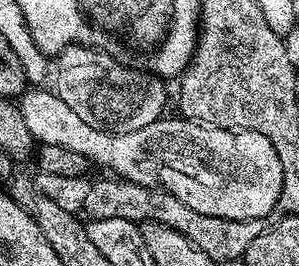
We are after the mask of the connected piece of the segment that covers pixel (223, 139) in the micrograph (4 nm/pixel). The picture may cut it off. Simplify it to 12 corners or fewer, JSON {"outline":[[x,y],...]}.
{"outline":[[50,89],[17,105],[36,143],[81,152],[193,212],[253,222],[283,165],[256,130],[164,116],[85,124]]}

